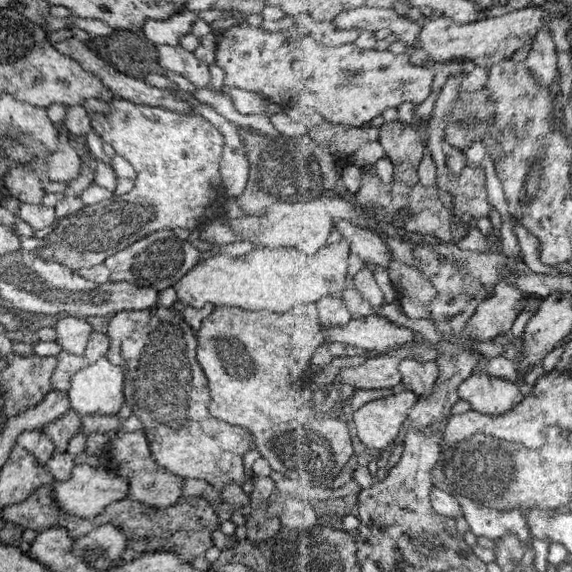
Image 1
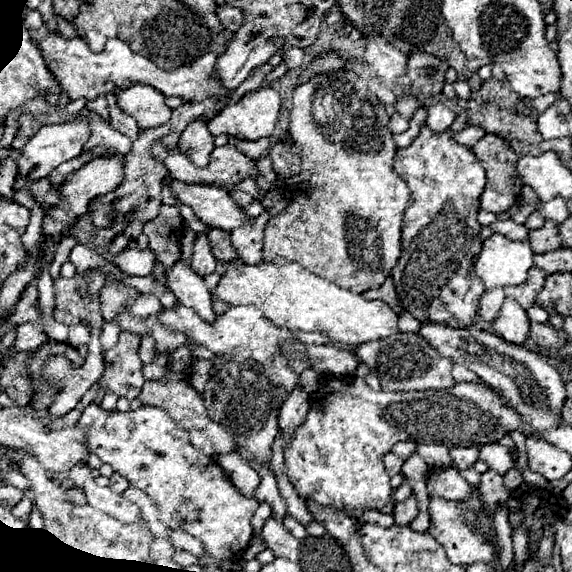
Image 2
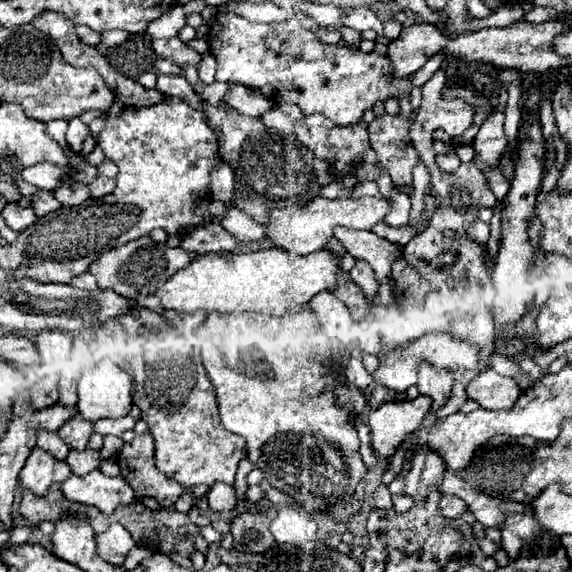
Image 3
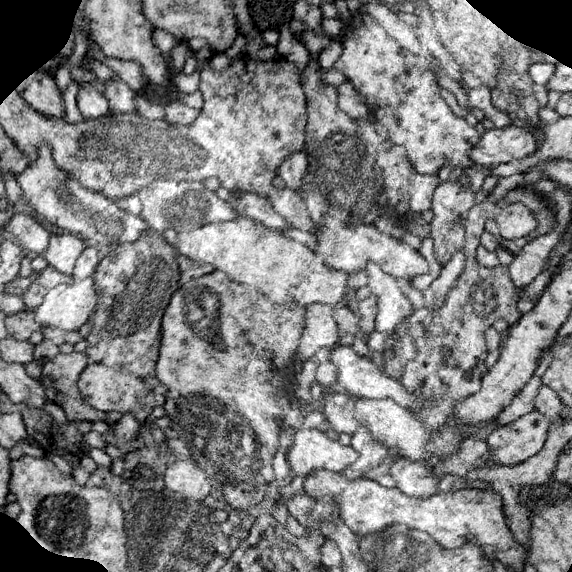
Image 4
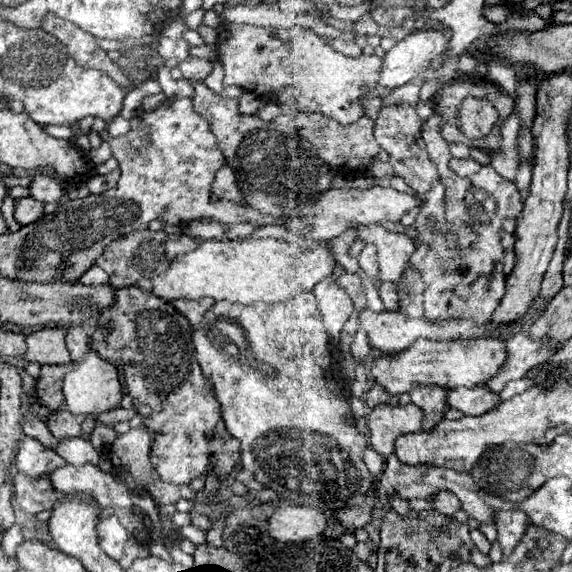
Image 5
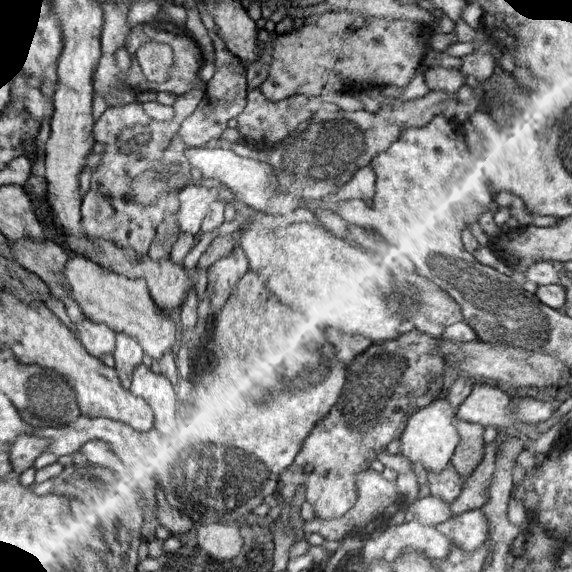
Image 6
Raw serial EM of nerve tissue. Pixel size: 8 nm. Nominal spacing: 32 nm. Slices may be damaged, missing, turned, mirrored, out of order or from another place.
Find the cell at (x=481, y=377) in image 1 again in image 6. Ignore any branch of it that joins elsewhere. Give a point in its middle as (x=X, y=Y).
(x=96, y=341)

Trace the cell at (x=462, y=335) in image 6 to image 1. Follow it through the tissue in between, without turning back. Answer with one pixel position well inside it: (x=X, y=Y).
(x=99, y=274)

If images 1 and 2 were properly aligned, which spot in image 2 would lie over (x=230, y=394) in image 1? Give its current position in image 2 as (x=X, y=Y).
(x=385, y=209)

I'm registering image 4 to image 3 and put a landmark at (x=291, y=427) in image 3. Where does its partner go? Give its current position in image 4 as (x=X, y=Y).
(x=217, y=396)

